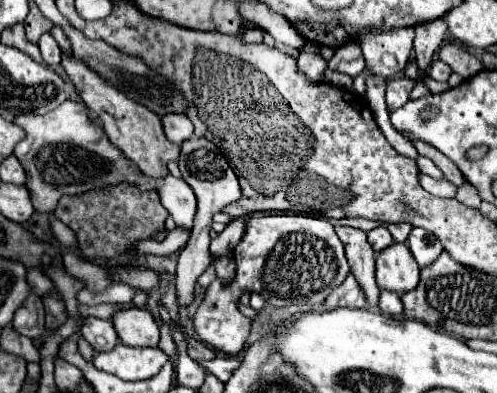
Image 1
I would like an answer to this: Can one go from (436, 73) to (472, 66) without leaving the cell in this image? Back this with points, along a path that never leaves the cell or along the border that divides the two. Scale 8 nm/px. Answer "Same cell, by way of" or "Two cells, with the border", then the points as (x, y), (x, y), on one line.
Two cells, with the border (436, 57), (440, 58), (441, 60), (444, 60), (452, 68), (453, 72)

